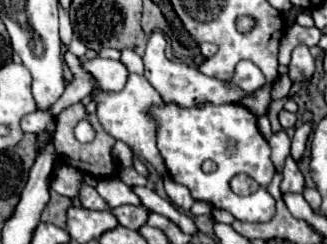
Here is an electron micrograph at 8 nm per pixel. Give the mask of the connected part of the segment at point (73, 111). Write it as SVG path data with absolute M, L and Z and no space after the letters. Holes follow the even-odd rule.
M81 102L65 108L65 110L57 116L57 128L55 128L55 134L53 134L53 142L55 142L55 148L57 148L59 156L61 156L61 160L67 160L69 166L73 166L73 168L77 168L77 170L81 170L81 172L87 172L87 174L95 176L97 180L101 180L103 176L115 176L115 174L119 172L117 164L113 162L113 156L111 156L111 148L113 148L113 144L115 144L115 138L109 136L109 134L103 130L103 126L99 124L97 114L89 114ZM83 118L89 120L89 122L93 124L95 132L97 132L95 140L89 142L89 144L81 144L81 142L77 142L77 138L73 136L73 128L75 128L77 122L83 120Z

